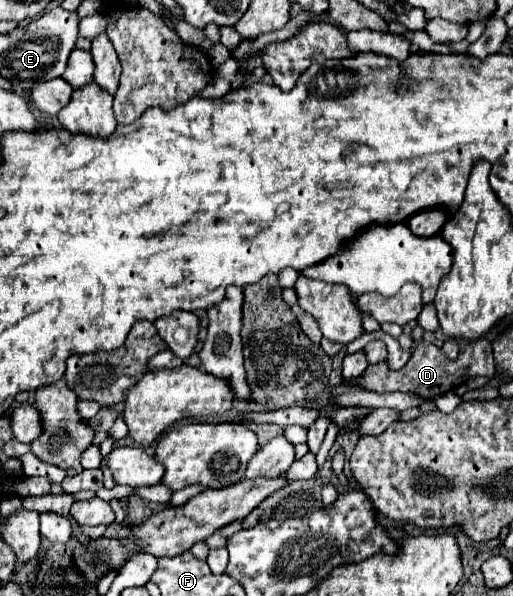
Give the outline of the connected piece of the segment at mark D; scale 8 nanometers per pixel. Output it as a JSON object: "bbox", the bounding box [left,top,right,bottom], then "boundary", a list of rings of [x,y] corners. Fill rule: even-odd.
{"bbox":[344,339,496,399],"boundary":[[[476,339],[472,343],[464,343],[460,347],[460,355],[456,361],[450,361],[444,357],[444,353],[432,345],[432,343],[426,343],[422,341],[410,361],[398,369],[398,371],[392,371],[388,367],[388,363],[378,363],[378,365],[368,365],[368,369],[364,371],[364,375],[360,375],[358,379],[354,381],[344,381],[344,383],[352,383],[356,387],[362,387],[366,391],[374,391],[374,393],[390,393],[390,391],[402,391],[402,393],[412,393],[420,399],[436,399],[448,391],[452,391],[454,387],[458,387],[460,383],[464,383],[466,379],[472,379],[472,377],[488,377],[492,379],[496,375],[496,363],[494,363],[494,357],[492,357],[492,347],[486,339]]]}

